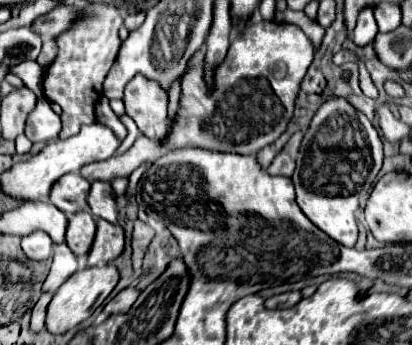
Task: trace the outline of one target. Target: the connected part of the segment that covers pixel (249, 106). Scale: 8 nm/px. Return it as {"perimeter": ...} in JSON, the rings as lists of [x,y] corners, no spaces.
{"perimeter":[[[265,21],[249,23],[243,33],[233,33],[229,53],[213,73],[213,89],[207,89],[205,85],[203,67],[193,67],[185,73],[179,113],[167,127],[163,139],[153,141],[139,135],[127,153],[85,165],[81,175],[89,181],[129,177],[143,163],[153,163],[157,157],[165,155],[165,149],[181,147],[201,147],[241,155],[257,153],[285,133],[293,117],[301,81],[313,61],[313,51],[309,37],[297,25],[271,25]]]}

